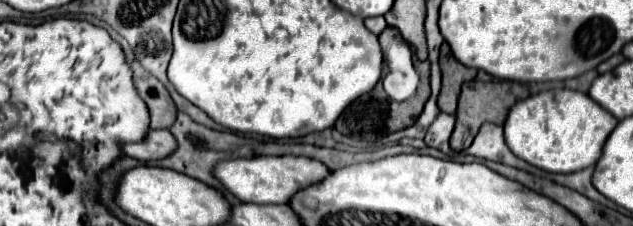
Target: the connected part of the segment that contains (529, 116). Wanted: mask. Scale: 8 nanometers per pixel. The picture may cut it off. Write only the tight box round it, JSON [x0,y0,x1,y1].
[505,88,617,172]

